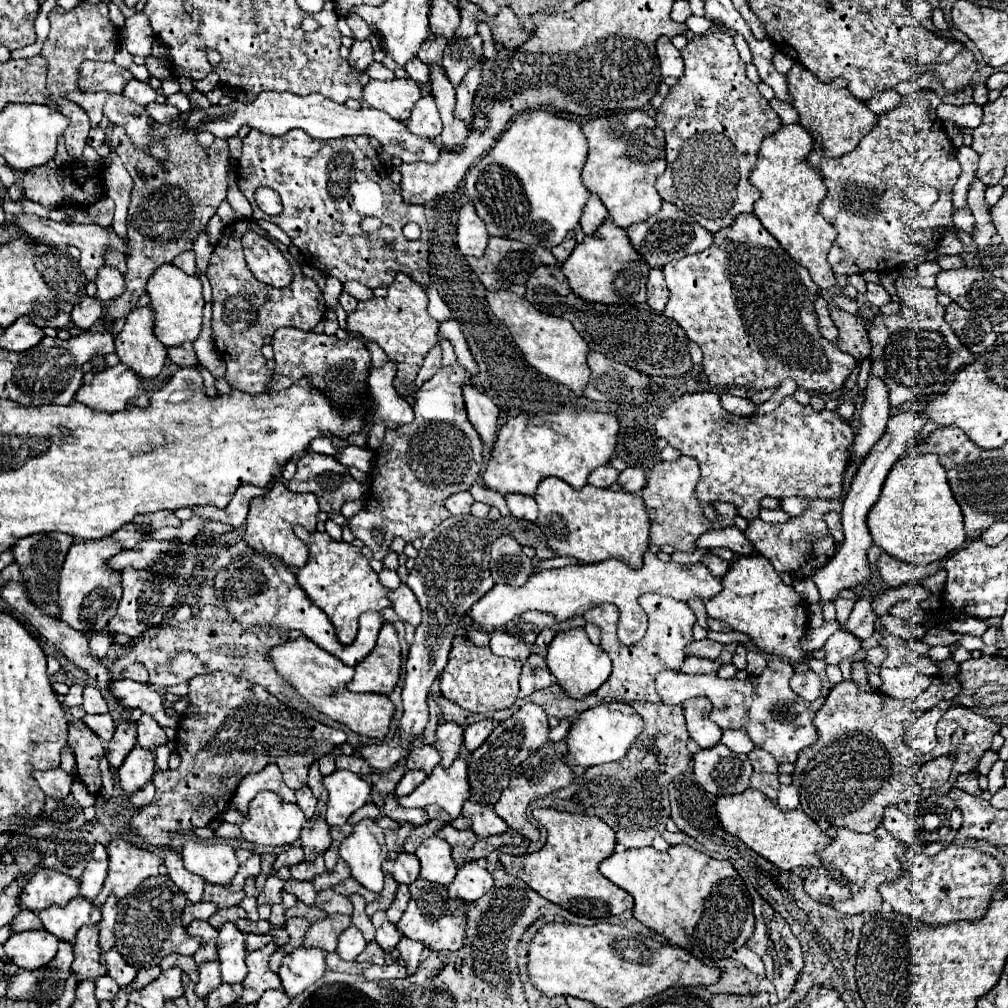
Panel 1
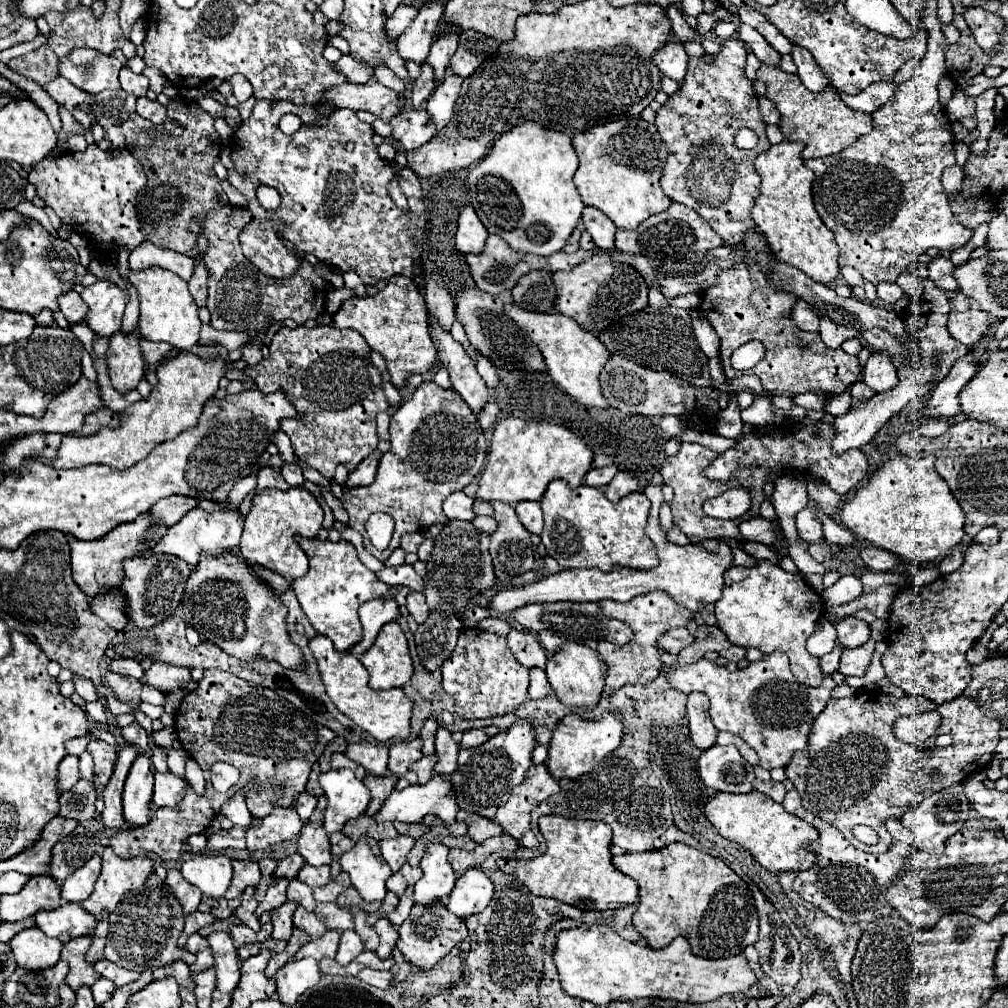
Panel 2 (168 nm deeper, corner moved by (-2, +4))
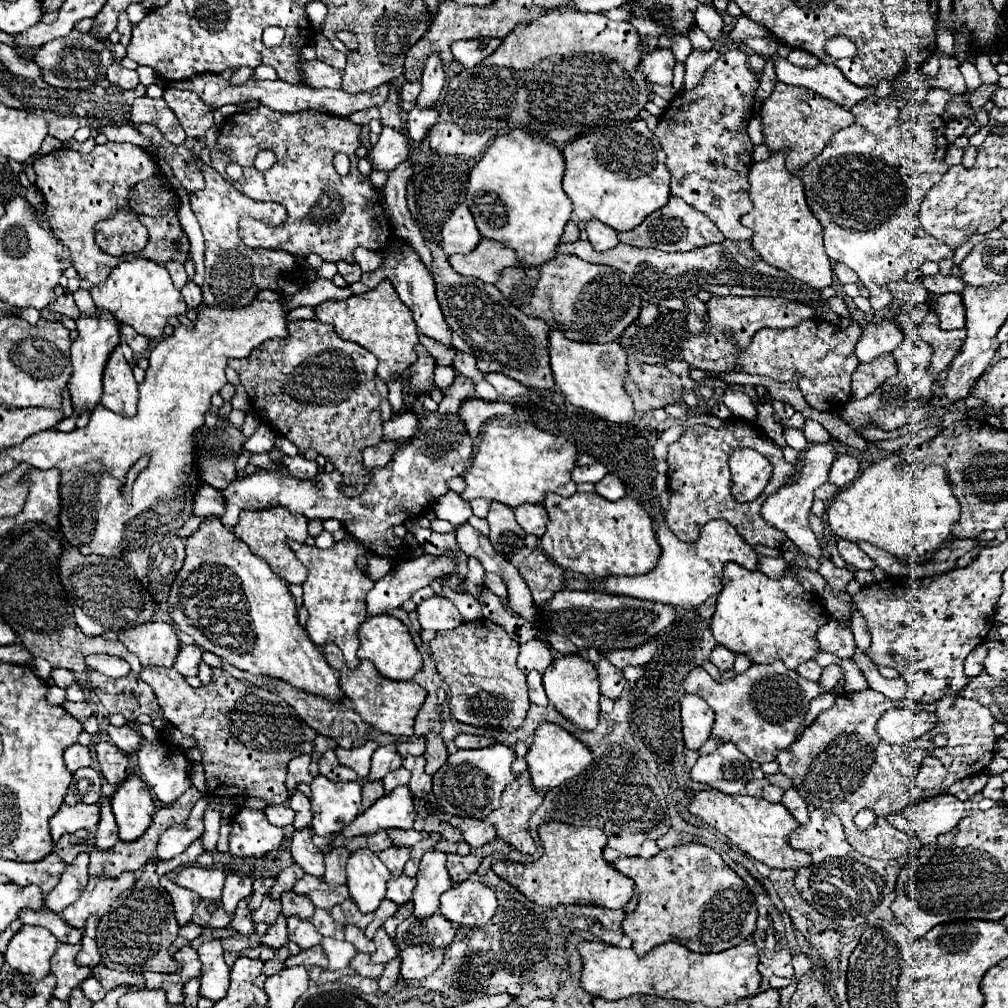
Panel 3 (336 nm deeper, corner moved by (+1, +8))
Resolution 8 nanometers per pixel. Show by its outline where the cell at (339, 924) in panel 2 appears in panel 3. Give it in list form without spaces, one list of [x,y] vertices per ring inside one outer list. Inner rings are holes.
[[[317,908],[311,922],[315,924],[315,928],[321,936],[331,936],[335,940],[343,940],[343,926],[335,924],[335,920],[331,920],[331,914],[327,910]]]

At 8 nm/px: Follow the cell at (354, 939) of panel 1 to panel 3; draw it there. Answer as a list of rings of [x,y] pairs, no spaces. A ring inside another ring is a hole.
[[[323,938],[321,942],[327,958],[329,958],[329,970],[337,970],[337,968],[345,968],[349,964],[349,960],[357,954],[355,946],[347,940],[331,940],[331,938]]]

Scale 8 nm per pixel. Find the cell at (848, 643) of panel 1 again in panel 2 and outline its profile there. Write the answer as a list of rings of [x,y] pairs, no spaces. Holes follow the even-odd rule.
[[[834,648],[834,652],[830,652],[828,656],[822,656],[820,658],[820,670],[822,674],[834,674],[838,670],[838,660],[840,660],[840,654],[842,654],[844,648]]]

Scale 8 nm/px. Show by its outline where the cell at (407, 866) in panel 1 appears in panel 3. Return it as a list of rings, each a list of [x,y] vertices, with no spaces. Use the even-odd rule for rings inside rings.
[[[401,874],[397,878],[391,878],[387,882],[387,898],[393,900],[397,906],[401,906],[407,900],[411,900],[411,892],[413,892],[415,884],[417,884],[417,880],[415,878],[409,878],[407,874]]]

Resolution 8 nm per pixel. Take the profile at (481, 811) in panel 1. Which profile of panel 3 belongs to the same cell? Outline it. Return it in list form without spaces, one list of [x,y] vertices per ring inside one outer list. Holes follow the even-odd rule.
[[[451,816],[451,818],[449,818],[449,824],[461,830],[463,840],[465,840],[471,848],[479,848],[479,846],[483,846],[483,844],[491,842],[491,840],[497,836],[495,826],[485,824],[483,820],[473,820],[473,818]]]

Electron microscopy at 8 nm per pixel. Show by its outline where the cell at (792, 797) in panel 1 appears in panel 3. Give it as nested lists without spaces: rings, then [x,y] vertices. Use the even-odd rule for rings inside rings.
[[[795,788],[785,790],[781,804],[783,804],[783,806],[785,806],[793,816],[795,816],[795,820],[797,820],[799,824],[807,824],[807,820],[809,820],[807,804],[801,800],[801,796],[797,794],[797,790],[795,790]]]

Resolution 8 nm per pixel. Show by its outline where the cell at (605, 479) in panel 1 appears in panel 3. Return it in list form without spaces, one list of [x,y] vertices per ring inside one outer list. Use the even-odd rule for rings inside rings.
[[[597,462],[597,464],[591,464],[591,466],[577,466],[573,470],[573,480],[577,484],[583,484],[583,482],[597,484],[605,474],[607,474],[607,468],[601,462]]]

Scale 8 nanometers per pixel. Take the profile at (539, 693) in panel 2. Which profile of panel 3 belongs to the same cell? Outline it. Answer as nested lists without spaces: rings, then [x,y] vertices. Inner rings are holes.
[[[529,672],[529,674],[527,674],[527,682],[529,682],[529,700],[531,700],[533,704],[547,706],[547,704],[549,704],[549,698],[547,698],[547,694],[545,694],[541,674],[539,674],[539,672]]]

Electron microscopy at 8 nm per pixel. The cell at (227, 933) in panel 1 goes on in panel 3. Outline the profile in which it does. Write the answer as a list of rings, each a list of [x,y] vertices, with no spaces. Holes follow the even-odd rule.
[[[221,940],[203,942],[197,952],[199,952],[199,960],[203,962],[199,994],[217,1002],[219,998],[223,998],[227,994],[229,972],[231,972],[231,968],[223,960]]]

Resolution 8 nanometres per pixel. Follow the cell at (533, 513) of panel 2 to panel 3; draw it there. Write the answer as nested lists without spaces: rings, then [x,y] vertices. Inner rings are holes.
[[[519,504],[513,508],[517,522],[527,534],[533,536],[543,536],[545,534],[545,522],[547,522],[547,512],[541,504]]]

